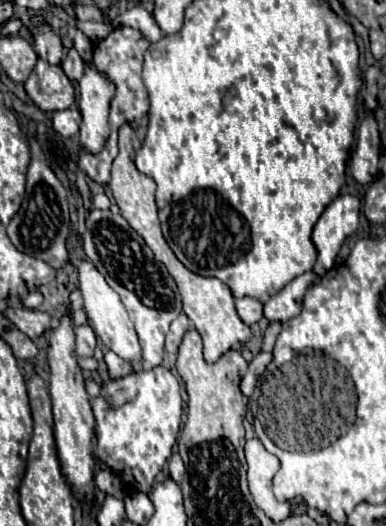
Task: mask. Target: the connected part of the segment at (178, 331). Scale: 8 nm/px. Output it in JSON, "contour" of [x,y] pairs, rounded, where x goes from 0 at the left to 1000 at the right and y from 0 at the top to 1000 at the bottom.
{"contour":[[[469,595],[469,599],[443,614],[443,625],[438,625],[438,633],[433,633],[433,644],[427,644],[427,663],[433,663],[433,671],[443,671],[443,675],[459,671],[459,663],[464,663],[474,641],[479,641],[479,633],[484,633],[490,625],[495,625],[495,614],[490,614],[484,599]]]}

